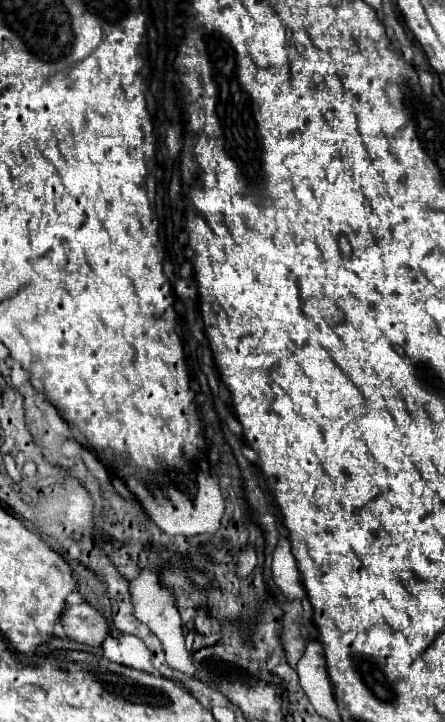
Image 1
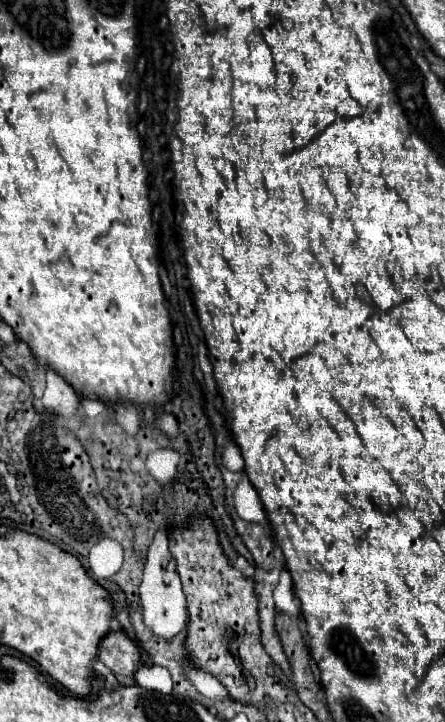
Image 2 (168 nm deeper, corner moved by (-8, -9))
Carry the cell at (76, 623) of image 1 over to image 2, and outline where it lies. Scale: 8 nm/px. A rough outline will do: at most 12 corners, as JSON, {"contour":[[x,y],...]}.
{"contour":[[107,632],[97,660],[133,676],[141,654],[123,632]]}

